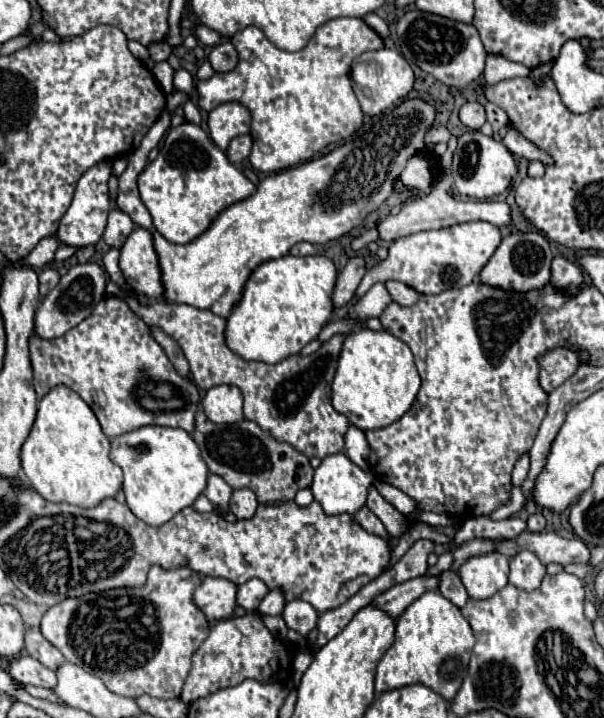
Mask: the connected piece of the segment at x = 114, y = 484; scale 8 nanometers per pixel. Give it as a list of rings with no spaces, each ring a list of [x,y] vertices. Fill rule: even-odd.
[[[56,386],[40,402],[36,422],[28,440],[22,446],[22,470],[28,476],[32,488],[50,502],[68,502],[80,508],[94,508],[106,498],[114,498],[122,488],[122,468],[110,458],[110,440],[104,436],[92,408],[70,388]]]

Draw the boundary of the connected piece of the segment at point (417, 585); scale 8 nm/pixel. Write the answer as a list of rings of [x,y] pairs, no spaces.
[[[418,576],[418,578],[412,578],[408,582],[392,586],[390,590],[386,590],[378,598],[374,598],[374,604],[378,608],[382,608],[384,612],[388,612],[390,616],[398,618],[404,612],[404,608],[408,608],[424,592],[436,590],[438,582],[440,582],[438,576]]]

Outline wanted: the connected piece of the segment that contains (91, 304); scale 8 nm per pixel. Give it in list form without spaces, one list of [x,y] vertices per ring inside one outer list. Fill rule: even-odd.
[[[86,262],[86,264],[76,264],[72,266],[60,282],[50,290],[50,294],[40,302],[36,310],[36,334],[40,338],[58,338],[66,334],[70,328],[78,326],[86,316],[92,314],[96,304],[104,298],[106,294],[106,272],[100,268],[96,262]]]

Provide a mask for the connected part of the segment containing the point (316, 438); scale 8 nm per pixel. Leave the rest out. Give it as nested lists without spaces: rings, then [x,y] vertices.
[[[134,298],[124,300],[148,326],[158,326],[178,342],[190,362],[190,372],[198,388],[208,390],[218,384],[238,386],[244,394],[244,416],[256,422],[260,428],[268,430],[276,440],[292,444],[308,458],[324,458],[328,454],[338,454],[344,450],[344,434],[350,424],[344,414],[338,414],[332,408],[330,402],[330,384],[334,380],[334,368],[346,338],[344,334],[332,336],[320,346],[318,352],[306,358],[294,354],[278,364],[248,362],[226,346],[222,316],[216,316],[210,310],[198,310],[176,302],[138,304]]]

